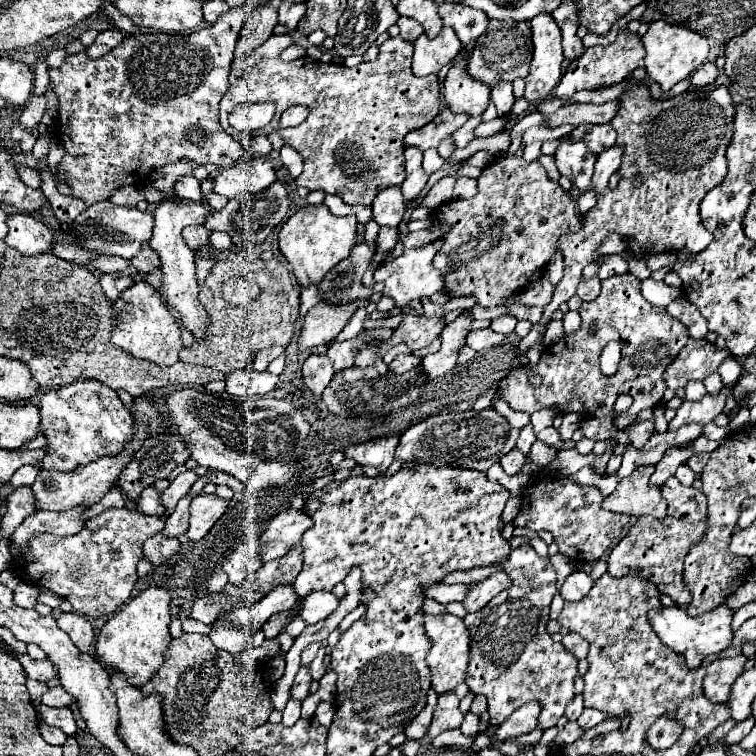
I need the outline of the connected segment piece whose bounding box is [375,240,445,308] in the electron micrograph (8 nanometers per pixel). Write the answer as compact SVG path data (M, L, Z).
M435 240L431 244L427 244L425 248L419 250L405 250L399 258L395 258L391 264L381 266L375 270L375 282L381 282L383 288L383 296L389 296L397 302L397 306L407 306L413 300L419 298L429 298L435 292L443 290L445 286L445 276L433 266L433 256L439 252L443 240Z

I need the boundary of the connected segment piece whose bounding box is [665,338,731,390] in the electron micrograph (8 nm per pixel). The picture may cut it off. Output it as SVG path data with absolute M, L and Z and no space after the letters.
M689 338L679 358L675 358L673 364L669 364L669 368L665 370L665 384L671 390L677 390L685 388L687 382L691 380L703 382L709 374L717 372L721 362L729 356L731 352L727 348L719 350L715 348L715 344L707 342L705 338L703 340Z

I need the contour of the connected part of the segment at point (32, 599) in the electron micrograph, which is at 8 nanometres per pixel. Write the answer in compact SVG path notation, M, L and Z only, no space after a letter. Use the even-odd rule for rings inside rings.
M19 584L15 588L15 602L21 608L33 608L37 604L37 596L39 596L39 588L37 586Z

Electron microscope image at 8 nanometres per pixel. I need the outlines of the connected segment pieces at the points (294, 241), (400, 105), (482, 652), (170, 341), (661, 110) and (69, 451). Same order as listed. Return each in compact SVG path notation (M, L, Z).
M325 204L301 208L293 214L279 232L279 250L293 266L299 286L311 286L323 280L323 276L341 260L351 254L351 248L357 242L357 218L355 216L333 216Z
M273 34L263 46L259 46L259 48L253 50L253 52L255 52L255 84L231 84L231 86L229 86L227 94L221 98L221 108L219 108L221 126L223 126L223 130L227 130L229 134L235 134L235 132L231 132L231 126L229 126L229 122L227 122L227 116L229 116L229 112L231 112L239 102L263 102L263 100L273 100L273 102L277 104L275 118L273 118L265 128L259 130L259 134L267 136L267 134L271 134L273 130L279 130L279 118L281 118L283 110L287 110L289 106L295 106L295 104L307 106L307 108L309 108L309 116L307 116L307 120L305 120L303 124L299 124L297 128L279 130L281 136L283 136L283 140L285 140L285 144L287 144L287 146L293 146L293 148L303 156L305 168L303 168L301 176L295 180L295 184L297 184L297 186L305 186L305 188L309 188L310 191L323 190L327 192L327 194L333 194L335 196L357 196L355 202L367 206L367 204L373 202L373 198L375 198L381 190L385 190L385 188L389 188L389 186L399 186L399 184L405 180L405 166L403 166L403 148L405 148L405 146L403 146L403 138L405 138L405 134L409 134L409 132L415 130L415 128L425 126L427 122L431 122L431 120L439 114L439 108L441 108L441 84L439 84L439 78L437 78L437 74L431 74L431 76L425 76L425 78L417 78L417 76L411 72L413 44L405 42L401 36L389 38L385 44L381 44L381 46L379 46L379 58L377 58L375 62L361 62L361 64L357 64L355 68L347 68L347 66L343 66L343 64L333 64L333 62L331 62L331 64L323 64L323 62L317 62L317 60L313 60L313 58L309 58L309 56L297 58L297 60L293 60L293 62L283 62L283 60L279 60L279 52L285 50L287 46L291 46L291 44L295 44L295 40L291 38L291 34L283 34L283 36L275 36L275 34Z
M511 538L511 556L501 562L509 578L513 580L513 586L509 592L501 592L489 606L483 610L465 616L465 626L469 628L471 634L471 662L469 662L469 674L467 674L467 686L471 688L473 694L483 694L489 700L489 714L491 726L499 726L513 714L519 706L531 700L539 700L545 710L541 710L539 718L539 728L551 728L557 724L557 720L563 716L567 702L575 696L573 694L573 680L577 676L577 658L569 654L563 644L555 644L551 636L547 634L545 626L549 622L549 606L555 596L555 568L551 566L549 558L541 558L529 544L527 538Z
M135 282L129 290L125 290L119 300L113 304L113 312L117 318L117 330L113 330L115 346L129 350L135 358L151 360L159 366L171 366L179 360L179 352L183 350L181 328L169 312L161 294L147 282Z
M629 86L619 100L621 110L611 126L617 130L617 144L625 146L625 158L619 170L621 182L617 188L597 194L595 208L583 216L583 228L559 238L559 248L565 256L565 274L555 288L553 300L545 306L541 322L521 340L521 354L541 340L551 314L575 294L583 268L601 258L597 248L607 238L607 232L625 236L629 240L629 252L637 258L677 250L697 254L713 240L713 234L701 224L699 204L727 176L725 152L733 140L735 120L729 90L719 86L711 92L683 92L669 100L655 100L647 86Z
M77 380L73 384L63 386L63 388L45 392L41 396L39 412L41 412L39 428L47 436L47 446L49 446L49 450L43 458L45 470L75 470L77 466L89 464L91 460L97 460L101 456L113 456L125 448L125 444L129 442L131 432L133 432L131 412L119 400L117 392L99 380Z

